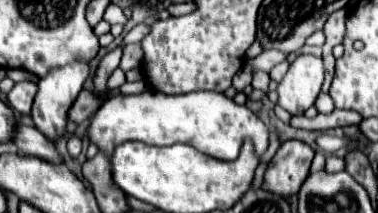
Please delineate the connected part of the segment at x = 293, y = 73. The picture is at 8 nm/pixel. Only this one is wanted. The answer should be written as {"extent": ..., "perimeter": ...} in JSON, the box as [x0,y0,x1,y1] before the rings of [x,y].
{"extent":[278,55,324,115],"perimeter":[[[298,55],[278,85],[278,105],[290,115],[300,115],[314,105],[324,81],[322,59]]]}

